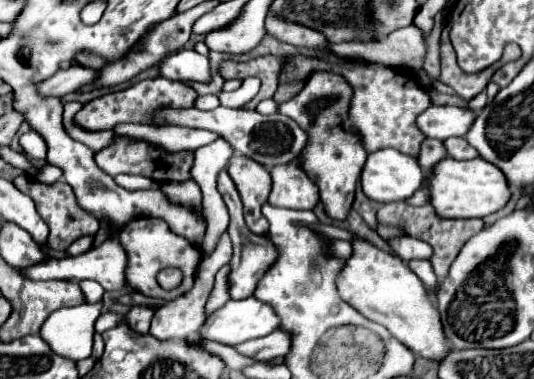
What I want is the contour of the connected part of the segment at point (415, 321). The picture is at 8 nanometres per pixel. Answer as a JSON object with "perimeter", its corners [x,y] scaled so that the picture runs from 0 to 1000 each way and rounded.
{"perimeter":[[[678,625],[659,631],[659,673],[648,683],[644,704],[629,726],[629,752],[637,784],[674,821],[685,842],[719,858],[749,905],[768,916],[779,937],[794,947],[824,953],[843,926],[831,894],[828,858],[820,847],[820,815],[801,784],[790,741],[764,710],[764,699],[708,657]]]}

